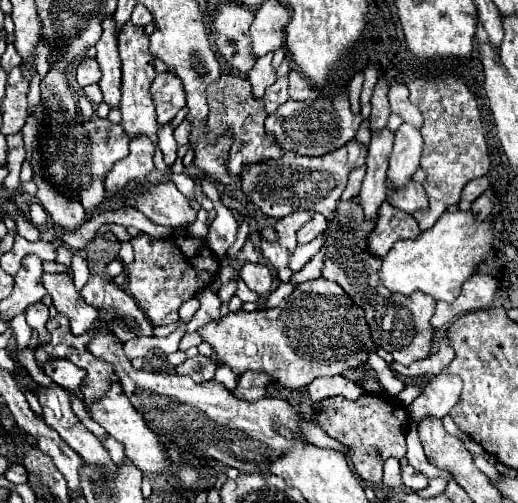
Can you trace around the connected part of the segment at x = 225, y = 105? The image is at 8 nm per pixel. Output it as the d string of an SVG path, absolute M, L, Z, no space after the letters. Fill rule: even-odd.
M223 73L217 83L209 85L207 103L209 103L209 127L213 133L221 133L221 129L227 125L233 127L233 145L229 151L229 173L231 175L241 175L243 165L247 163L277 159L283 153L277 147L277 143L273 143L273 139L265 135L263 121L267 113L263 109L263 101L253 99L247 79L241 79L239 75L233 75L233 73Z

